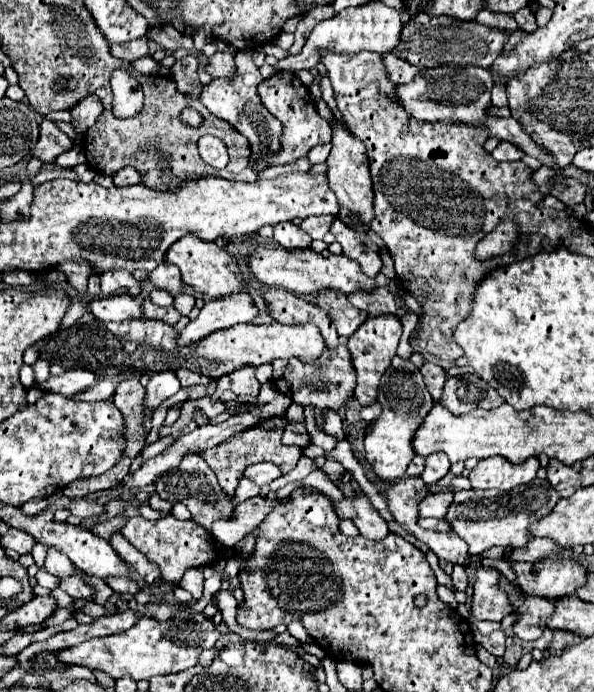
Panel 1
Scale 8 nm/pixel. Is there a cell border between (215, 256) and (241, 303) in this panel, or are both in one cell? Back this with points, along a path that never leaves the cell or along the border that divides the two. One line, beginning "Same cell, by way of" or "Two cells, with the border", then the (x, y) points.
Two cells, with the border (212, 298), (219, 299), (232, 293), (248, 292), (253, 297), (259, 311), (258, 318), (252, 322)

